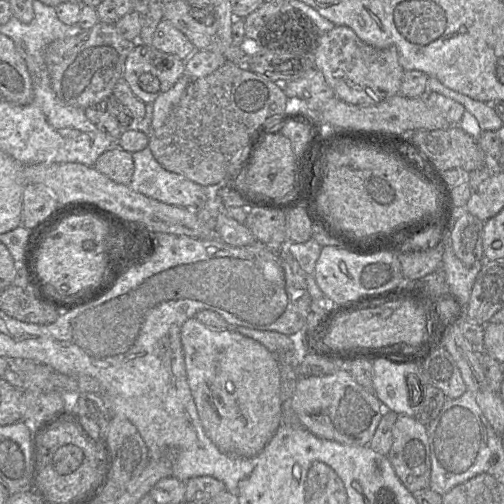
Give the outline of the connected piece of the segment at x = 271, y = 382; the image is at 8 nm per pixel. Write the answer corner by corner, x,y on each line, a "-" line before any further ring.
195,317
187,319
181,327
187,380
203,428
217,446
229,455
256,457
282,425
281,366
277,355
258,341
226,329
211,329

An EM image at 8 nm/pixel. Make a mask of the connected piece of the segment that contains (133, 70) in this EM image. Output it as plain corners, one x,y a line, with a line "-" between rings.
138,43
125,61
123,78
134,95
145,104
153,103
185,74
185,61
177,55

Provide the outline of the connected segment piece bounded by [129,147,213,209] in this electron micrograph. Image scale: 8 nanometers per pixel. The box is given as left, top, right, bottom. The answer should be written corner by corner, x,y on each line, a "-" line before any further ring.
149,147
132,153
132,156
135,169
129,186
137,193
166,204
197,209
208,197
208,190
213,190
193,182
180,174
164,169
154,158

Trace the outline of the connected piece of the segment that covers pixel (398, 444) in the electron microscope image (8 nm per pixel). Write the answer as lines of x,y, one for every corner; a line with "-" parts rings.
398,415
392,428
392,445
387,458
401,483
411,493
428,488
431,458
427,426
414,416

